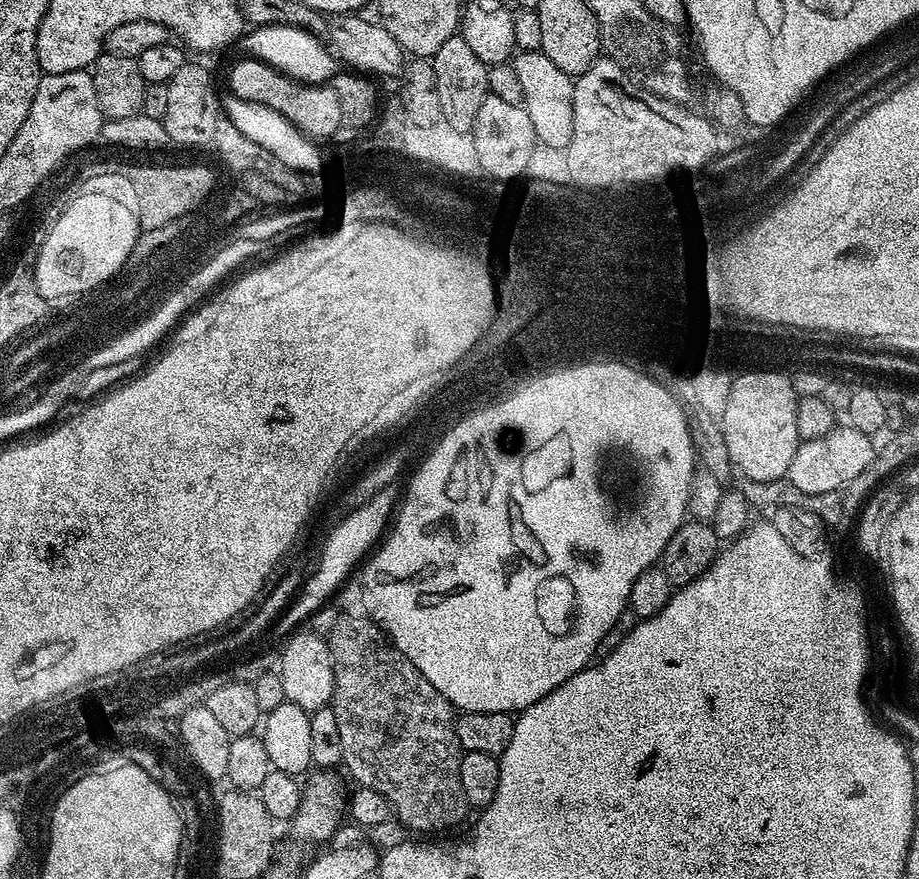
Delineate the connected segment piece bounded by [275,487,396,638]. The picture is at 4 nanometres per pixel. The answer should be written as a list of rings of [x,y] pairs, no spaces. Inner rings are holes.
[[[393,487],[384,489],[373,498],[363,503],[360,508],[346,515],[341,521],[335,523],[331,532],[325,535],[321,545],[318,571],[316,578],[310,582],[302,602],[292,610],[292,616],[286,616],[282,620],[280,630],[275,634],[284,638],[291,635],[298,627],[301,627],[310,616],[318,609],[327,605],[327,600],[355,571],[355,568],[367,557],[367,554],[377,545],[381,536],[387,529],[391,514],[393,513],[396,497],[394,498]],[[302,623],[302,624],[301,624]]]

